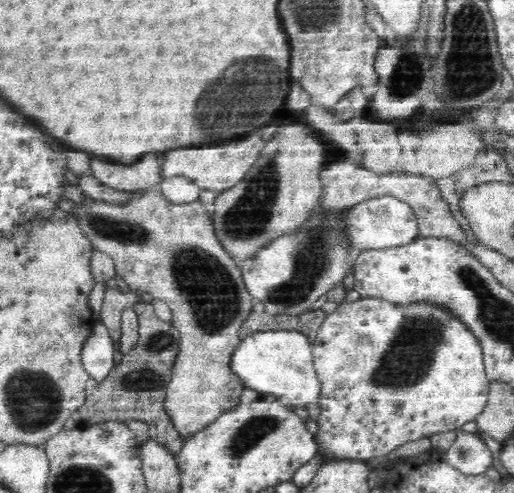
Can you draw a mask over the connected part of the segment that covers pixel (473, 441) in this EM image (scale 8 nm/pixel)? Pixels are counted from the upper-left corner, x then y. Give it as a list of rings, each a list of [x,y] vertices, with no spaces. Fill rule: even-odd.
[[[455,430],[455,440],[445,451],[449,465],[467,476],[485,475],[487,468],[493,466],[491,450],[479,434]]]

